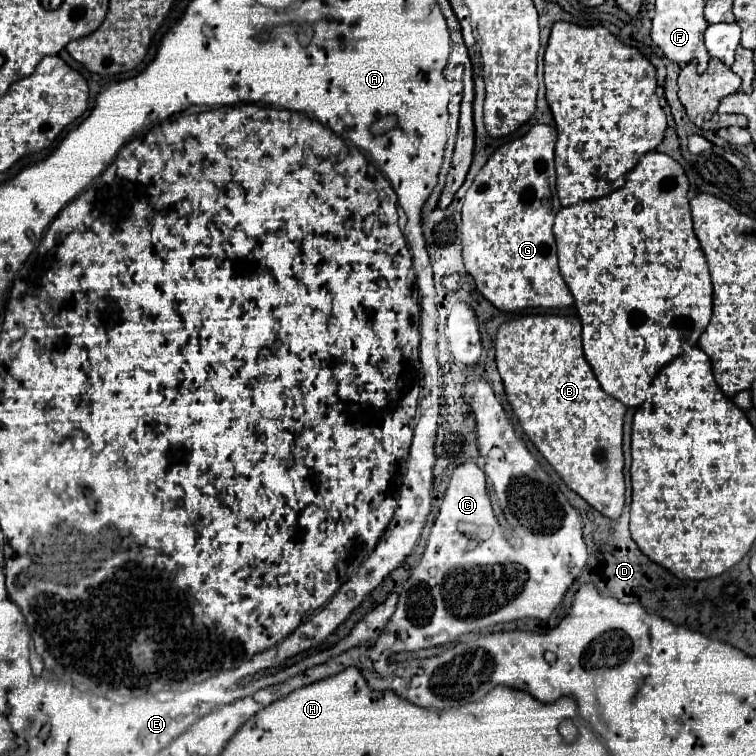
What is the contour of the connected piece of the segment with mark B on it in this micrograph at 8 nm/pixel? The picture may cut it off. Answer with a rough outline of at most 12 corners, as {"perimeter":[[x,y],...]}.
{"perimeter":[[578,317],[496,335],[524,433],[610,519],[626,407],[600,389]]}

